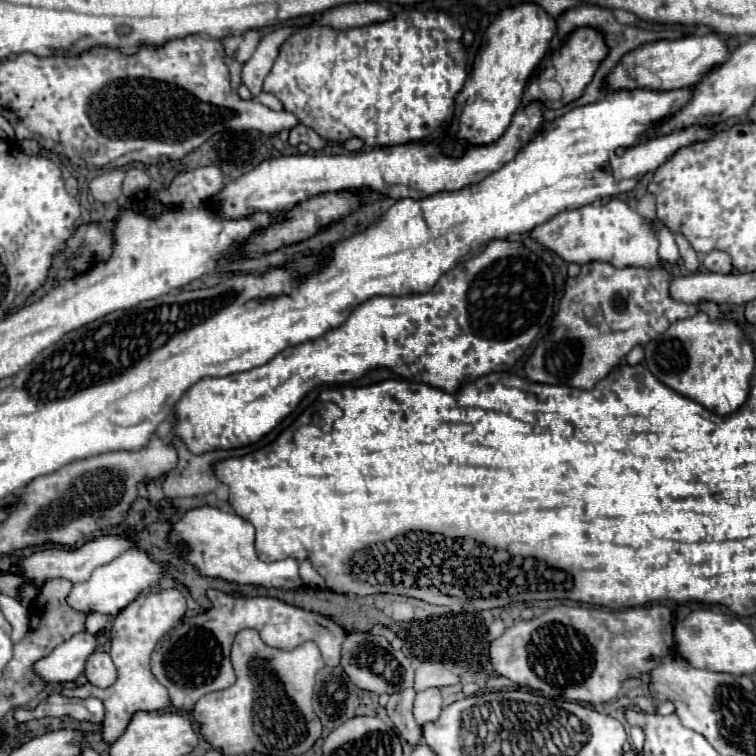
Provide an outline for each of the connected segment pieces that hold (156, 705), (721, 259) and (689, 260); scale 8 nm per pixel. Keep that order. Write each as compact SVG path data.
M159 590L159 592L143 592L135 602L131 602L123 612L117 614L117 618L111 624L111 646L109 654L117 668L117 682L111 688L95 688L93 684L83 684L75 688L63 688L63 696L75 696L75 698L99 698L105 706L105 720L103 720L103 740L115 742L127 728L131 714L139 710L161 710L171 704L167 690L151 676L149 658L153 648L157 646L159 638L169 632L183 616L185 616L187 604L179 590Z
M711 250L709 254L705 254L703 266L709 272L719 272L719 274L731 274L733 272L731 256L727 252L723 252L723 250Z
M675 234L675 242L677 242L677 246L679 246L679 254L681 254L683 262L685 262L685 268L687 268L689 272L695 272L695 270L701 266L701 256L691 248L689 240L687 240L683 234Z

